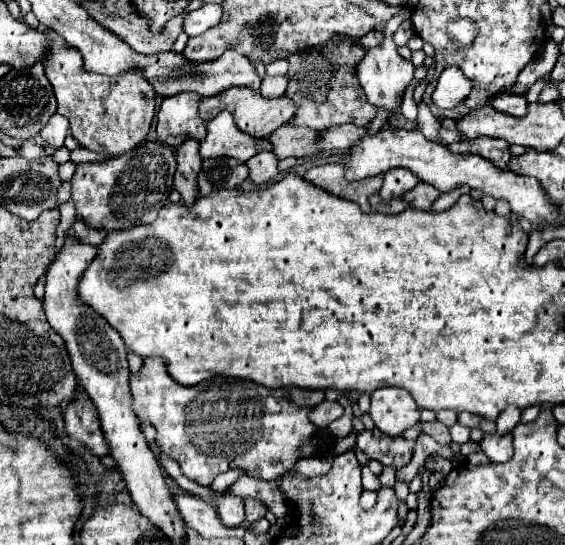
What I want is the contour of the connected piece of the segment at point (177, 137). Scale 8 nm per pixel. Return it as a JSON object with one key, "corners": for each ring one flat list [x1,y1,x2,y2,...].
{"corners":[[185,91,173,97,165,97,157,113,157,137,169,147,179,147,187,137,199,141,205,139,207,121,199,115,201,95,195,91]]}

